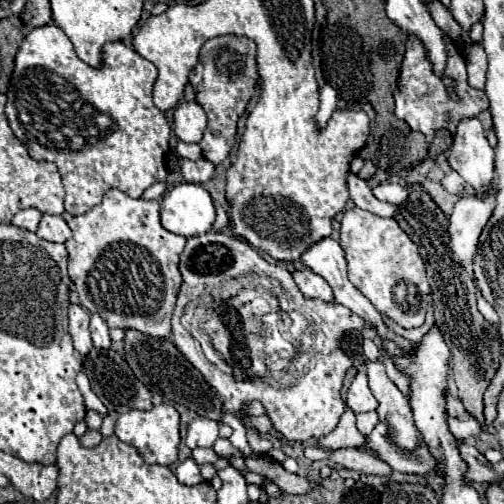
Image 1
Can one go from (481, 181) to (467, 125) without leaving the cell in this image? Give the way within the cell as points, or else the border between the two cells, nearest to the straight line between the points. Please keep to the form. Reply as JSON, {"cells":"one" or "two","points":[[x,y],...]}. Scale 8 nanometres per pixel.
{"cells":"one","points":[[471,155]]}

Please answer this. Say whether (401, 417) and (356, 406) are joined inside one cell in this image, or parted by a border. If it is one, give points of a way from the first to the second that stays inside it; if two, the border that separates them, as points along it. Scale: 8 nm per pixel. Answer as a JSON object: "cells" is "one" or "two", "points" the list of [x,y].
{"cells":"two","points":[[364,364],[367,370],[368,384],[371,388],[371,393],[373,393],[375,399],[377,399],[378,401],[378,407],[376,410]]}

